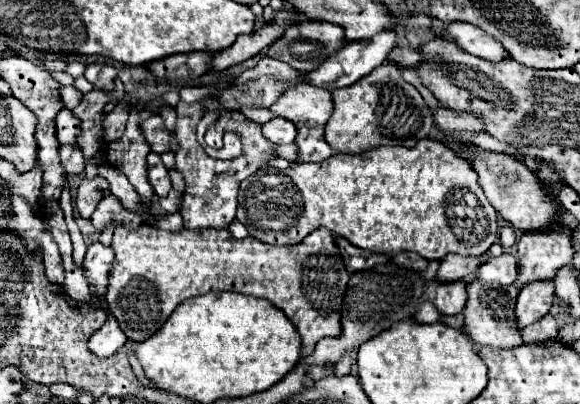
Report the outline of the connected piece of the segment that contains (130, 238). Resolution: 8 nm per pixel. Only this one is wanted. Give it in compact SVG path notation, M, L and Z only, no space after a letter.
M141 223L137 229L127 229L125 225L117 225L113 233L111 247L115 251L115 261L109 271L109 285L105 293L105 301L109 305L111 315L117 319L121 331L131 341L145 341L153 333L157 333L163 323L169 319L173 309L189 297L205 295L209 291L239 291L253 297L265 297L273 301L277 307L285 311L285 315L297 327L303 349L301 355L311 355L315 345L323 337L337 337L341 333L339 313L341 301L345 295L345 287L349 281L349 271L341 259L335 237L325 227L311 231L301 243L291 247L269 245L259 239L231 239L229 229L187 229L181 231L163 231L155 225Z

